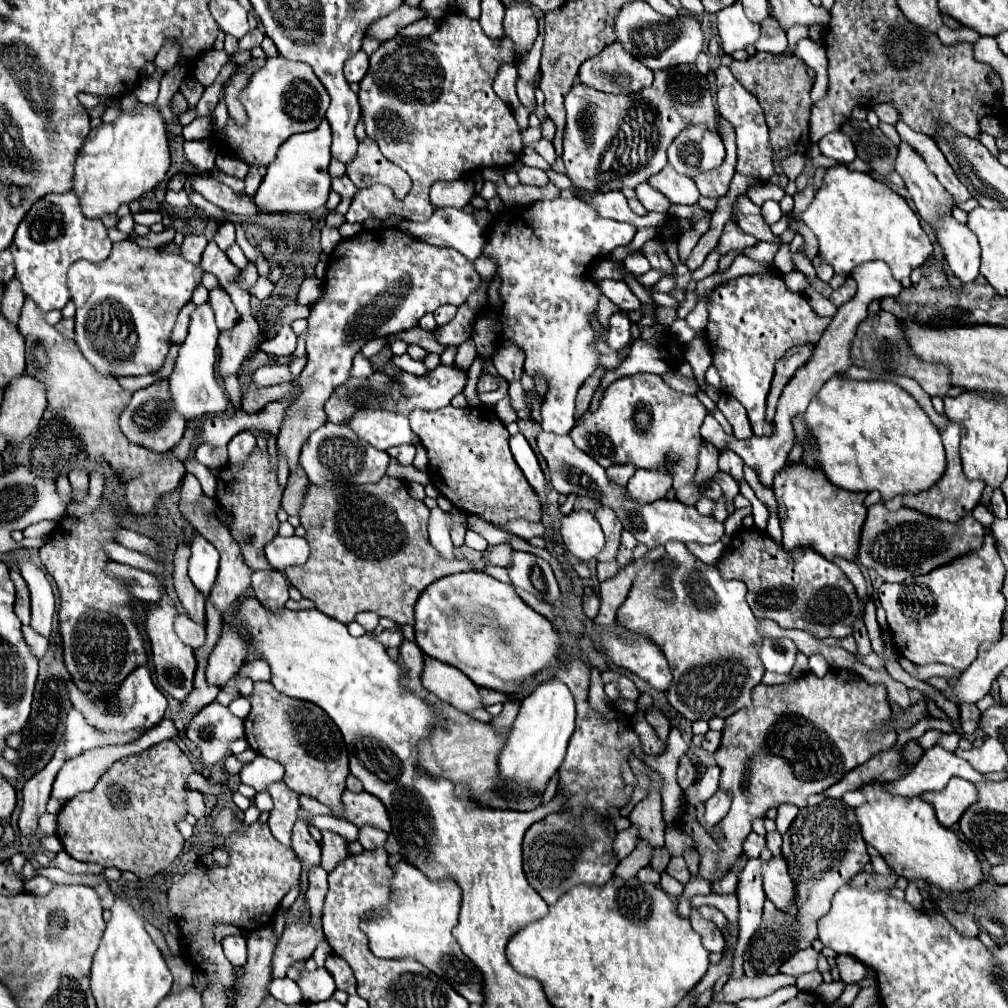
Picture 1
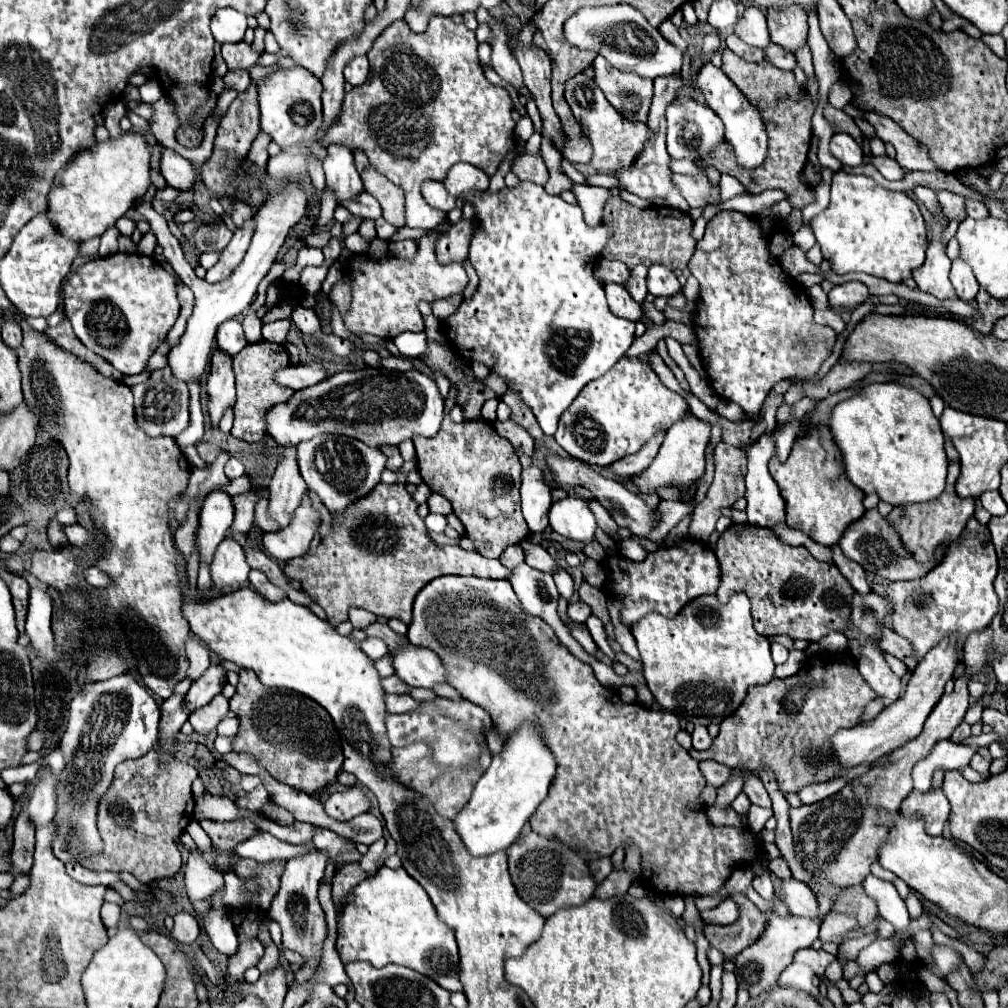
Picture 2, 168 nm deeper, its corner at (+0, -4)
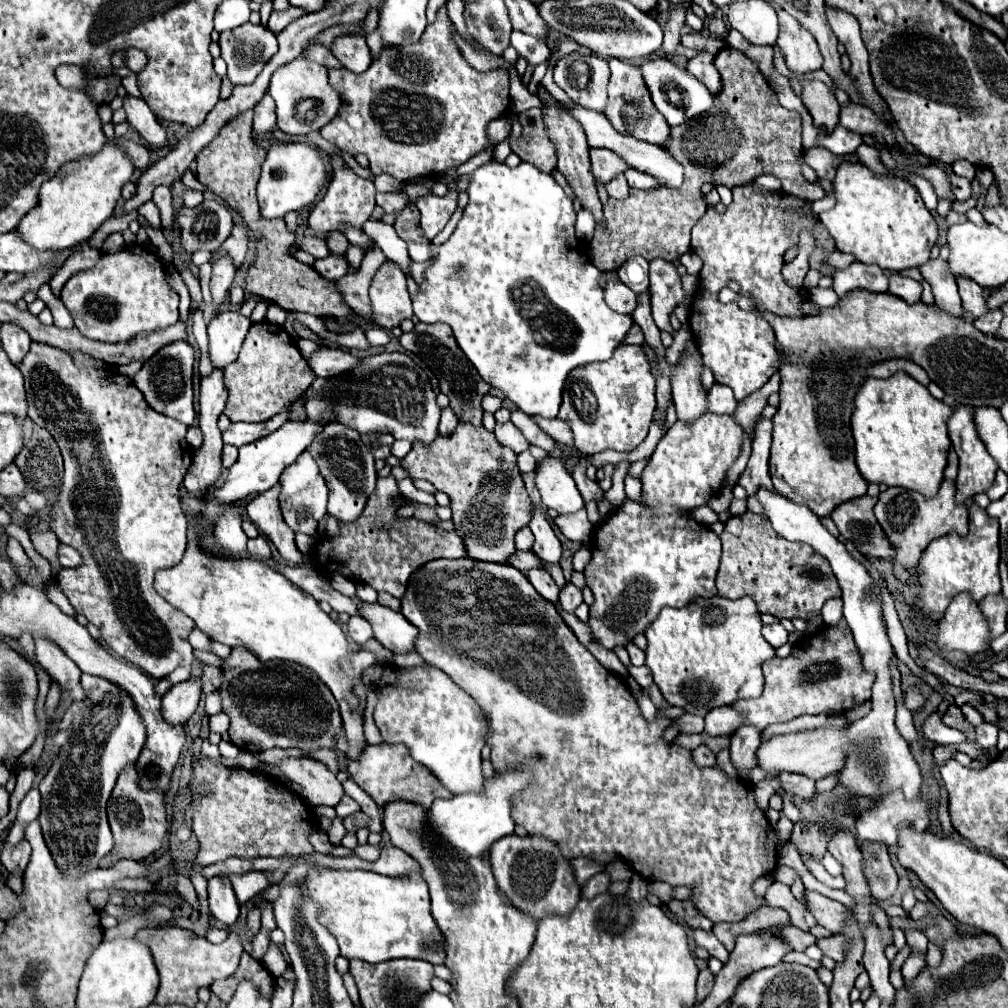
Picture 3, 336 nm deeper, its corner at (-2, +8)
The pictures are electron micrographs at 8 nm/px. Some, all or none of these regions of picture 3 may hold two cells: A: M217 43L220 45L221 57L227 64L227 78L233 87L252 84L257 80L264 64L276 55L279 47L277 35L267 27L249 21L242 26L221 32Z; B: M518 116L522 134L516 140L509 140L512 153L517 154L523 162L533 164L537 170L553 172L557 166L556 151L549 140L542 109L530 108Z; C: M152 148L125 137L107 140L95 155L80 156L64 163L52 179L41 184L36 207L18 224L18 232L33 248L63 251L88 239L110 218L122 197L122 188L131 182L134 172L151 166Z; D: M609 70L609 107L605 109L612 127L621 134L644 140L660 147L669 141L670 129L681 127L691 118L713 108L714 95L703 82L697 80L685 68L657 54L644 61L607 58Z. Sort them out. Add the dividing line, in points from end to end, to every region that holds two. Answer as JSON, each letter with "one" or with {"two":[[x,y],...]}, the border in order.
{"A":"one","B":"one","C":{"two":[[113,141],[126,151],[138,169]]},"D":{"two":[[639,62],[640,74],[647,86],[653,104],[671,128]]}}

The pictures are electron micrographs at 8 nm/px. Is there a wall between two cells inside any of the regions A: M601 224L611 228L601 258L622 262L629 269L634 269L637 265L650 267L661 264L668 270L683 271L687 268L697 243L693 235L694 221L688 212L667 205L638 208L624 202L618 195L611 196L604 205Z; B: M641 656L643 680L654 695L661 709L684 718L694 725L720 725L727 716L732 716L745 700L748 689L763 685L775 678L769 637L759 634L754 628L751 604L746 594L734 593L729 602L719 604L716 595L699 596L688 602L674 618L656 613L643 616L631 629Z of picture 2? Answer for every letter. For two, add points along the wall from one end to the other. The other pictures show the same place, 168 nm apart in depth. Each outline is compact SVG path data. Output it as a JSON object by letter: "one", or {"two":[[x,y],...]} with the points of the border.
{"A":"one","B":"one"}

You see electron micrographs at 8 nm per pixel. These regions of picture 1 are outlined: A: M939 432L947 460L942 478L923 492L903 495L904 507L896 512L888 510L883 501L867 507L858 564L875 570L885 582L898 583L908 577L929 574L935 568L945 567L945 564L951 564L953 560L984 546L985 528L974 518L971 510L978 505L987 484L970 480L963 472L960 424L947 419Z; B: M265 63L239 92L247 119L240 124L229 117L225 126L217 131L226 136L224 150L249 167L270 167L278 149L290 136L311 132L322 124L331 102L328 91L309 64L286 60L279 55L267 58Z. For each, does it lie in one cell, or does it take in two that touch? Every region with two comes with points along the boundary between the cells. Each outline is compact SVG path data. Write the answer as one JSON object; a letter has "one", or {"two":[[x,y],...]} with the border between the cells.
{"A":{"two":[[904,507],[912,507],[949,521],[957,520],[970,511]]},"B":"one"}

